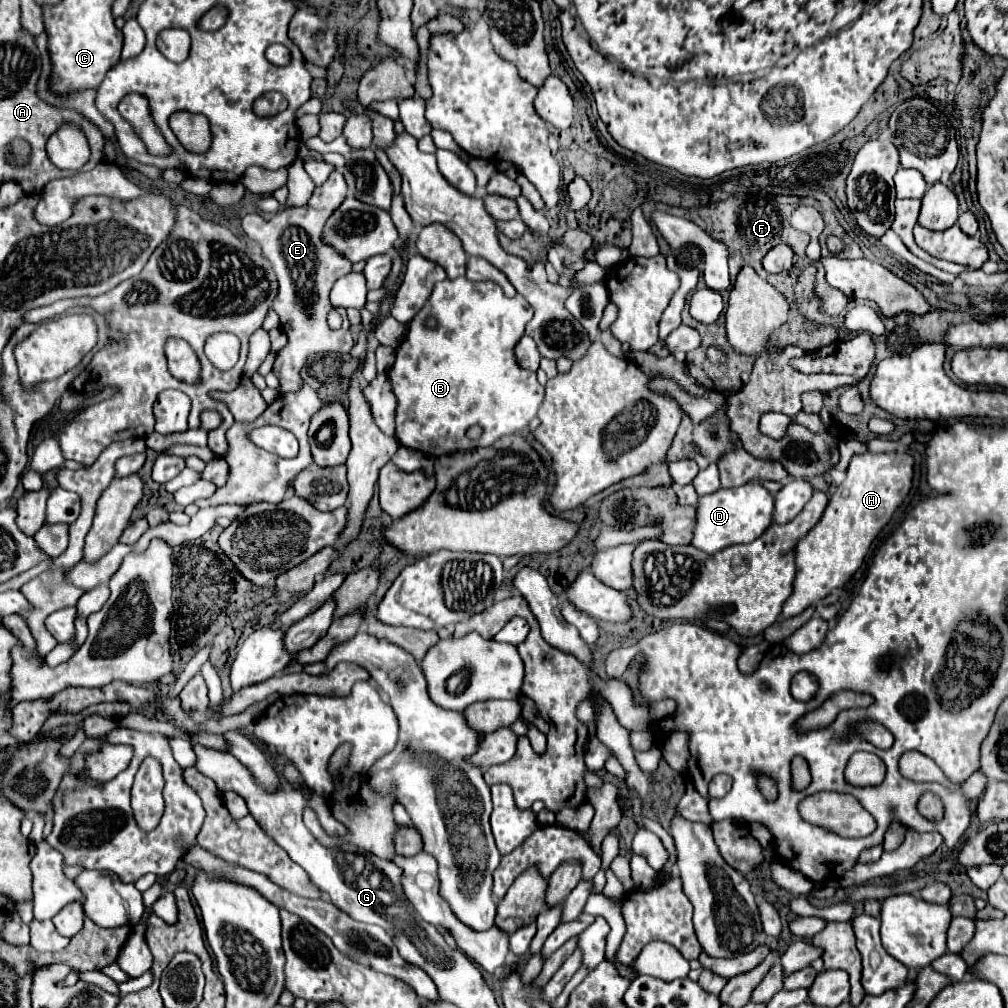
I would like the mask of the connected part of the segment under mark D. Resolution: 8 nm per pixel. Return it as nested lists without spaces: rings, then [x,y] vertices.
[[[748,482],[738,488],[720,488],[708,496],[702,496],[696,506],[696,526],[690,546],[714,554],[732,544],[748,544],[756,540],[770,524],[774,512],[774,498],[760,482]]]

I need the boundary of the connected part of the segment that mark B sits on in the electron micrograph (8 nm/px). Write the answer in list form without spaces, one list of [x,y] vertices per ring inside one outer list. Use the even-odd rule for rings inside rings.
[[[460,276],[438,282],[428,302],[410,320],[408,334],[396,348],[396,360],[388,370],[392,390],[398,398],[396,440],[430,458],[438,458],[460,450],[492,446],[498,438],[518,434],[524,426],[528,426],[544,402],[544,386],[538,382],[536,372],[520,368],[514,358],[514,346],[524,336],[524,328],[530,318],[532,306],[528,300],[520,294],[514,298],[504,296],[502,288],[492,280],[472,282],[466,276]],[[430,316],[438,320],[438,326],[432,330],[424,326],[424,320]],[[474,424],[484,428],[480,440],[470,440],[466,436],[466,430]]]

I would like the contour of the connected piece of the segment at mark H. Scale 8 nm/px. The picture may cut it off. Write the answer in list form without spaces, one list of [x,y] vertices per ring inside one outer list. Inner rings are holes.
[[[856,454],[850,460],[844,482],[830,496],[830,502],[818,522],[794,546],[796,578],[788,602],[784,602],[780,618],[792,618],[814,602],[830,594],[832,588],[844,586],[860,568],[870,542],[888,524],[894,510],[902,504],[912,486],[914,460],[910,454]]]

